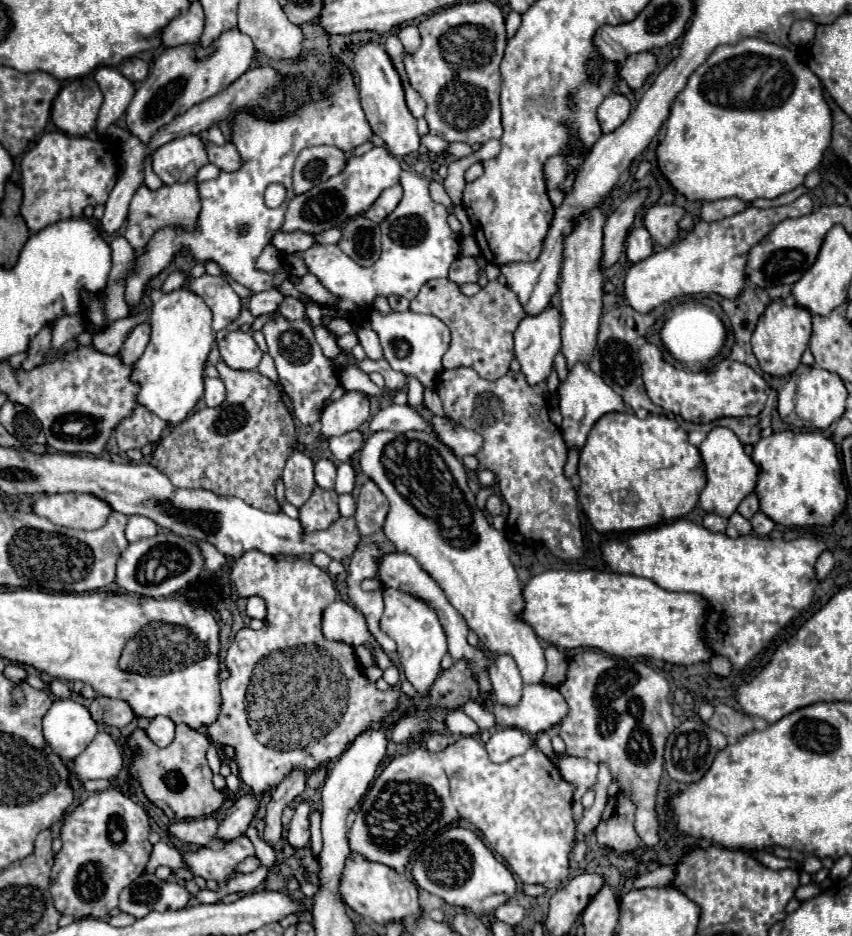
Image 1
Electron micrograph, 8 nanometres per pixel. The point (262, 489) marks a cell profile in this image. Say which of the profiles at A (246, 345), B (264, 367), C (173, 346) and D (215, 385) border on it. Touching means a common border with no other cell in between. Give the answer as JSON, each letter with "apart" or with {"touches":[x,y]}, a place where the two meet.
{"A":{"touches":[236,369]},"B":{"touches":[271,381]},"C":{"touches":[185,418]},"D":{"touches":[225,395]}}

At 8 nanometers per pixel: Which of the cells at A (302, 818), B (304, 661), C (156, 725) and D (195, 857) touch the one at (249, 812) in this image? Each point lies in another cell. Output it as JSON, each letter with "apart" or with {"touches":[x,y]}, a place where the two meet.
{"A":"apart","B":{"touches":[254,793]},"C":"apart","D":{"touches":[235,838]}}

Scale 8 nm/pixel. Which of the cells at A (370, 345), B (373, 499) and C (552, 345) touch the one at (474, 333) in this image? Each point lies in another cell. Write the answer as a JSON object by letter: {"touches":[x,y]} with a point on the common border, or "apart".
{"A":"apart","B":"apart","C":{"touches":[513,337]}}

